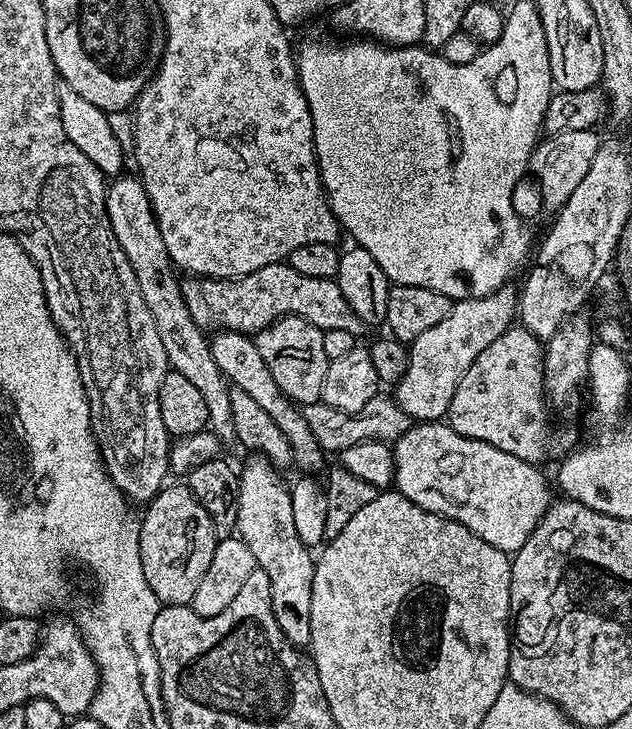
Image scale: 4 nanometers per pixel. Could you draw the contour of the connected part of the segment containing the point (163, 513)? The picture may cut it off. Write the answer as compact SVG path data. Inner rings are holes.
M172 483L161 488L145 507L149 508L142 512L140 522L142 574L146 574L146 582L150 582L150 590L154 590L161 605L191 605L194 590L198 590L202 574L206 574L210 567L210 558L214 558L214 550L218 543L216 527L210 514L206 514L202 502L194 498L187 483Z

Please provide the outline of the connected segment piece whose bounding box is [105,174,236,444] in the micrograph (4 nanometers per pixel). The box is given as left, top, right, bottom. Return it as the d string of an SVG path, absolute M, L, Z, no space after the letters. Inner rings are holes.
M128 174L117 177L109 183L105 196L111 229L114 230L115 237L118 238L119 245L122 246L135 277L138 278L142 298L155 318L169 367L185 375L201 391L202 398L205 399L209 429L219 437L221 443L233 443L236 431L232 422L227 379L214 362L211 343L205 331L198 327L189 312L182 284L179 284L175 276L177 273L158 230L156 215L143 183L137 177L128 177Z

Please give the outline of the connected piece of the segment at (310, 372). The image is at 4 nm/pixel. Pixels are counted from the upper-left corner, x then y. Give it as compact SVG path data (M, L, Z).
M283 316L269 328L255 333L258 354L270 366L270 374L274 374L274 382L297 405L314 404L320 400L322 382L328 369L328 355L322 347L324 333L318 326L306 322L301 316Z

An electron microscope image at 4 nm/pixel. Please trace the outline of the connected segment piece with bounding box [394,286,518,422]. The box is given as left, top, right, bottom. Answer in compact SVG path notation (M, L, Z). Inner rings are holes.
M512 286L500 287L496 292L482 298L455 301L450 314L446 314L446 318L442 318L442 322L438 322L438 326L430 326L430 330L418 334L418 338L411 340L408 348L406 374L400 379L400 383L395 385L394 399L406 410L413 421L443 421L448 415L448 407L454 398L456 383L460 381L462 374L466 374L466 370L470 370L474 358L478 358L478 354L482 354L482 350L486 350L486 346L490 346L490 342L494 342L494 338L501 336L507 328L513 327L518 316L518 292L515 287L513 289L510 287Z

